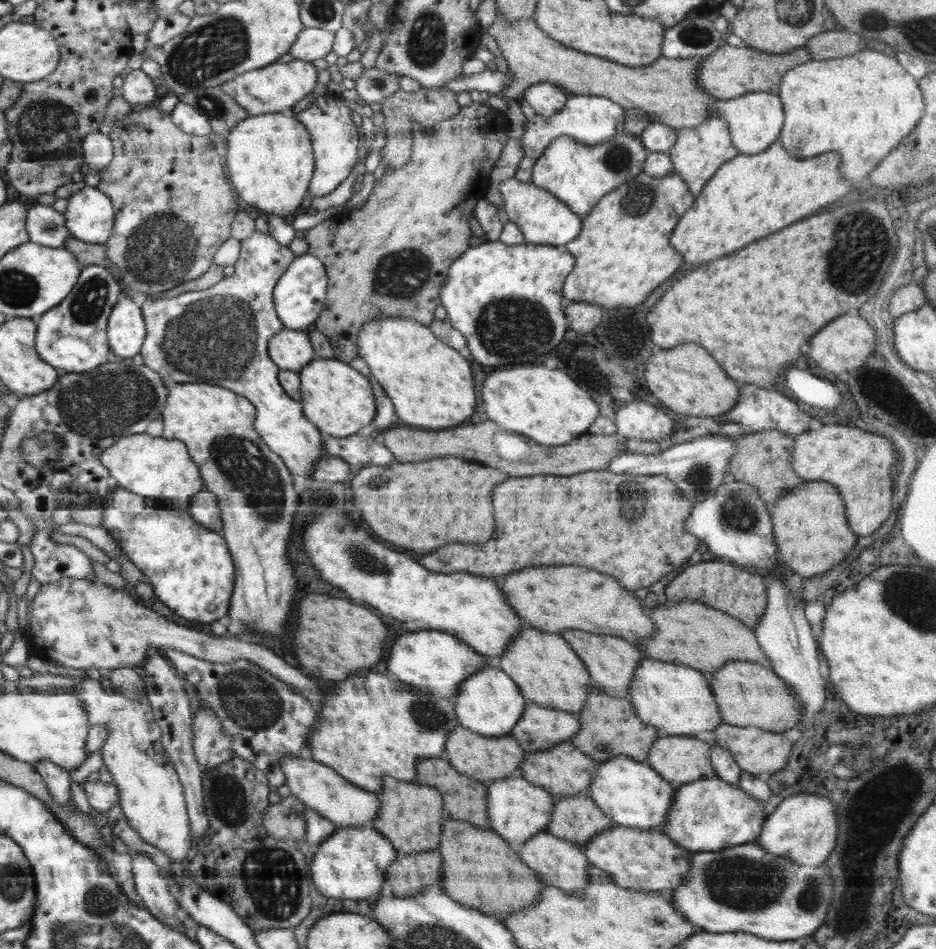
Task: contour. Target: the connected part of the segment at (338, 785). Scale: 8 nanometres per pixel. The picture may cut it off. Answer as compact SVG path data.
M309 755L285 756L281 759L281 769L285 774L285 784L291 790L291 796L298 798L306 807L327 818L337 827L371 826L379 814L380 800L373 793L348 782L333 768L319 763Z

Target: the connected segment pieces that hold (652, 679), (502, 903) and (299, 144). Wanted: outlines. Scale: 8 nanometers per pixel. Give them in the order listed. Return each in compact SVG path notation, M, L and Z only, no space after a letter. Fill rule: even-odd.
M648 658L640 660L631 680L629 694L636 716L667 735L695 737L698 732L712 732L722 722L709 675L685 664Z
M444 808L442 810L442 818L444 820L442 820L441 841L438 848L438 852L442 857L442 886L445 893L452 900L474 908L478 912L496 916L498 920L504 922L510 912L535 904L541 899L541 889L544 887L545 882L539 879L536 871L533 871L526 863L522 862L516 848L511 846L498 833L492 829L478 828L468 821L451 818L449 810ZM504 882L516 884L514 890L504 890Z
M290 113L249 116L227 136L224 166L242 206L285 217L308 193L315 160L307 128Z

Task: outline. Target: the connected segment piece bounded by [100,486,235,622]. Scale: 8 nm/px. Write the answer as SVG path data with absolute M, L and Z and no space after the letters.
M116 487L108 497L104 500L102 508L104 509L104 517L102 517L102 527L110 532L114 542L118 544L118 548L124 550L124 555L136 566L139 568L145 575L147 582L152 585L154 588L155 597L160 599L168 608L172 610L174 614L186 618L186 620L200 620L200 622L214 622L214 620L220 620L223 616L226 616L229 612L230 600L232 599L232 590L234 589L234 578L235 578L235 567L230 557L230 552L225 542L224 538L219 534L209 530L206 527L198 524L194 521L190 513L187 510L174 510L173 508L167 505L163 508L156 508L154 506L148 506L146 503L142 502L142 497L138 493L130 492L129 489Z

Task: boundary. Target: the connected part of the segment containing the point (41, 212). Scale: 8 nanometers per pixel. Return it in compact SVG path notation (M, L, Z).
M38 203L28 210L26 230L30 242L50 248L63 248L66 239L71 237L64 214Z

